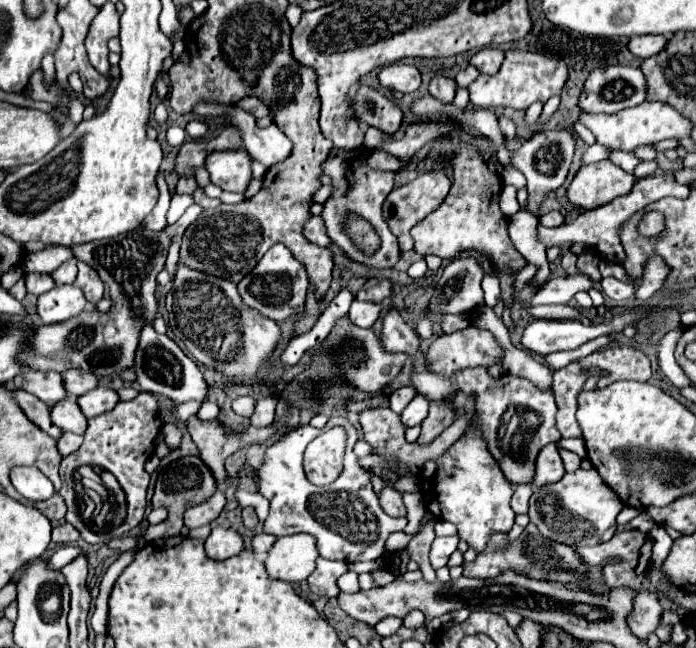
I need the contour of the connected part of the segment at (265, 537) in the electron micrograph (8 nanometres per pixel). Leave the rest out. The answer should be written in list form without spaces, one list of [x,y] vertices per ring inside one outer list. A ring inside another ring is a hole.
[[[256,534],[256,536],[252,536],[252,552],[256,556],[266,556],[266,552],[274,544],[274,540],[276,538],[270,536],[270,534]]]

